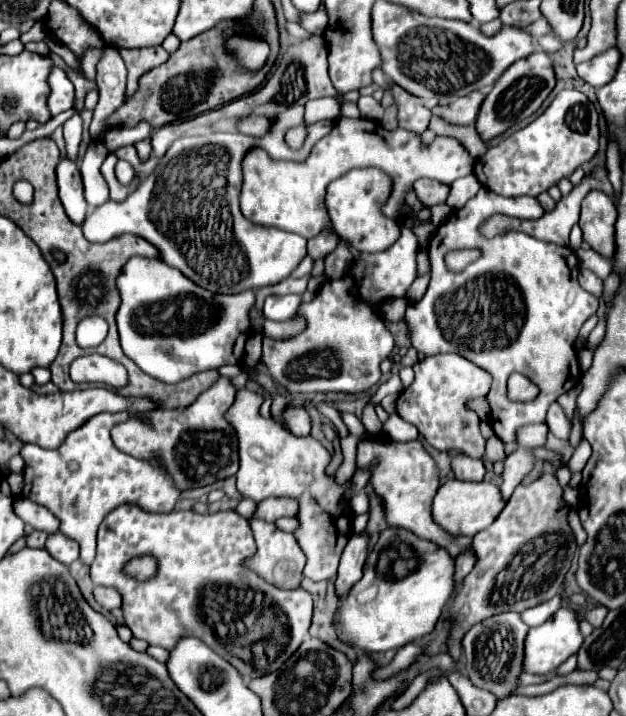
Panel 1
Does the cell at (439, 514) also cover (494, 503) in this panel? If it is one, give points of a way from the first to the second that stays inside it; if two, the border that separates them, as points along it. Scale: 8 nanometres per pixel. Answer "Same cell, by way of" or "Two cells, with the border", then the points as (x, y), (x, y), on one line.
Same cell, by way of (493, 503)

